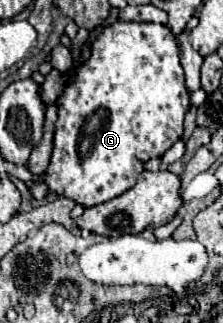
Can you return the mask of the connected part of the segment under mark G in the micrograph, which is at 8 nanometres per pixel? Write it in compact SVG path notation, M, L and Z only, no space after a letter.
M111 22L93 42L91 56L69 72L69 82L57 100L53 154L45 172L49 192L71 198L85 208L127 192L135 186L143 164L151 158L161 158L181 138L183 118L189 108L191 102L179 64L179 46L171 30L163 24Z

